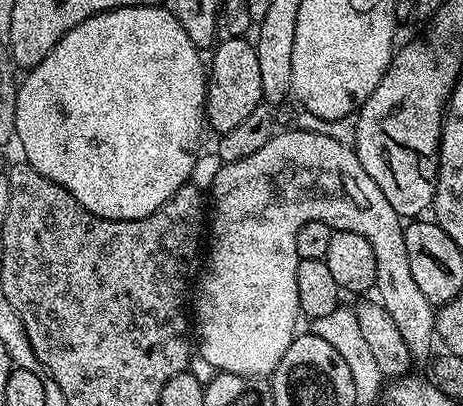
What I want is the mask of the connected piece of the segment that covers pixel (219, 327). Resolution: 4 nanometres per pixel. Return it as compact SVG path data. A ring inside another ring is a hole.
M288 129L285 133L277 132L266 147L254 151L247 159L230 161L219 167L212 181L212 197L210 193L212 246L209 249L207 246L208 262L205 265L203 262L194 289L194 333L200 336L200 353L206 364L213 365L213 370L243 377L267 378L275 371L282 355L286 355L290 343L298 335L296 320L302 317L298 291L295 287L284 289L284 273L291 274L296 268L294 235L298 227L311 221L331 225L333 230L354 231L374 247L375 288L380 289L379 300L394 323L398 323L398 331L402 331L402 339L406 339L406 347L413 358L420 359L428 349L430 306L426 295L422 295L414 284L414 275L410 275L402 218L390 203L386 203L386 195L378 191L378 183L366 175L351 144L343 145L338 138L328 133L315 133L312 129Z

